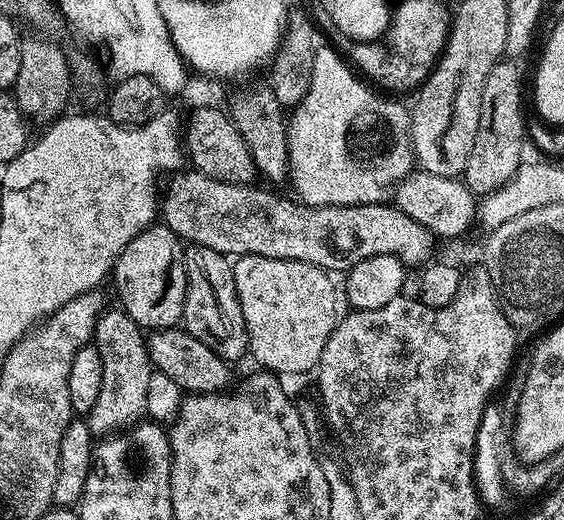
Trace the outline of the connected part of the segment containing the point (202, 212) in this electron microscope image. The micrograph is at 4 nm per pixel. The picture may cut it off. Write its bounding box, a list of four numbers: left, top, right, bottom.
[162,170,434,270]

